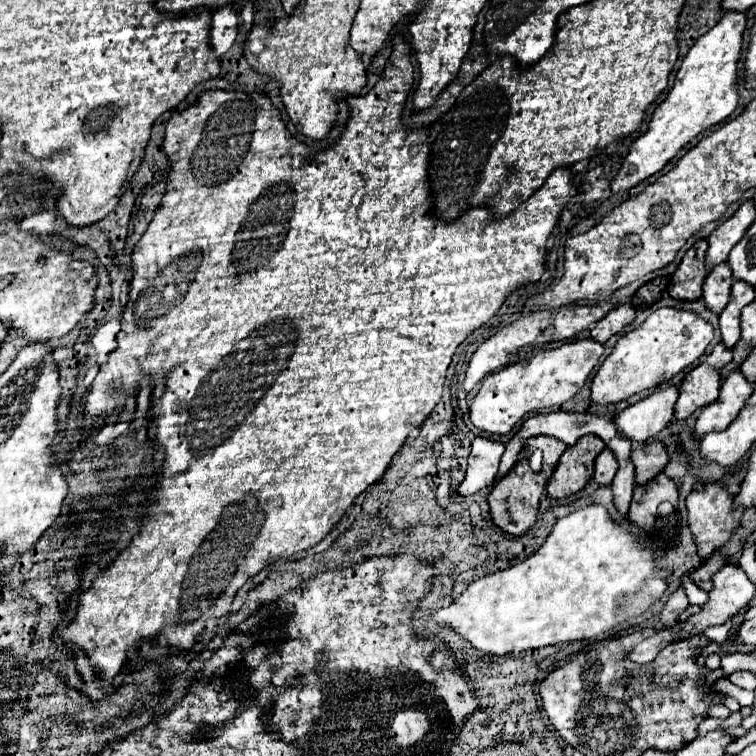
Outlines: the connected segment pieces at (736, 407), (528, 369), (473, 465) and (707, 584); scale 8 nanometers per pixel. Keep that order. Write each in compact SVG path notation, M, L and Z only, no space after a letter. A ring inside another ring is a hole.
M736 368L726 382L722 384L720 390L720 398L714 400L712 404L708 404L702 414L696 420L696 428L694 434L698 438L702 438L708 432L714 430L724 430L742 410L742 406L746 404L750 392L754 390L754 382L746 380L740 372L740 368Z
M592 338L566 342L552 350L542 350L528 360L510 364L482 380L482 386L472 400L470 420L476 428L490 434L508 434L528 412L564 404L580 392L592 368L604 354L604 346Z
M476 436L472 440L472 452L468 458L468 470L464 482L458 486L458 494L470 496L482 488L490 488L496 482L498 462L504 452L504 444Z
M714 552L700 568L692 570L688 576L694 580L694 584L696 584L698 588L702 588L704 592L710 592L710 588L712 588L710 576L712 576L718 568L722 568L722 564L726 564L726 558L724 558L722 554L718 554L718 552Z

